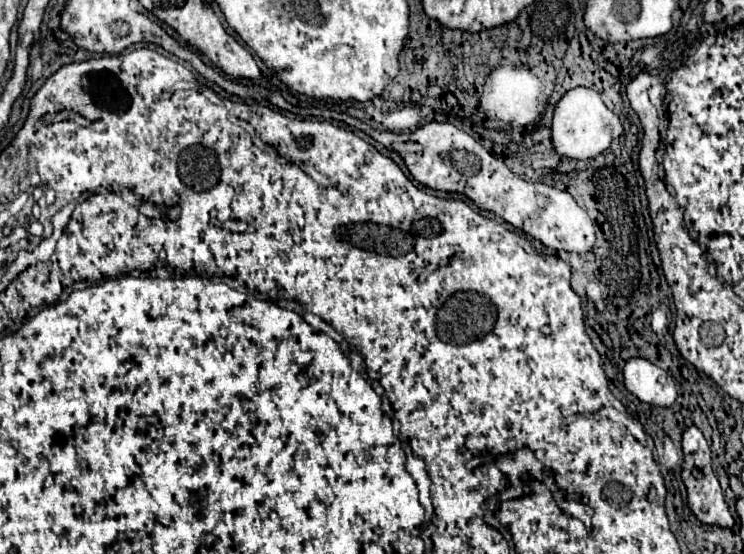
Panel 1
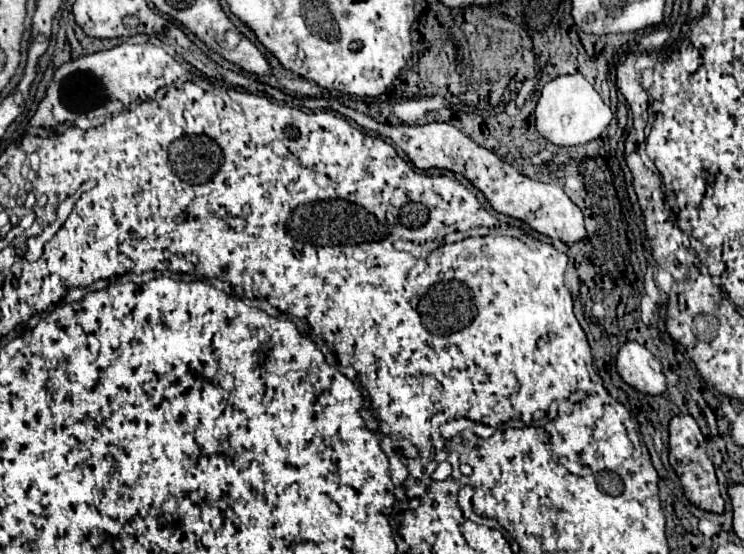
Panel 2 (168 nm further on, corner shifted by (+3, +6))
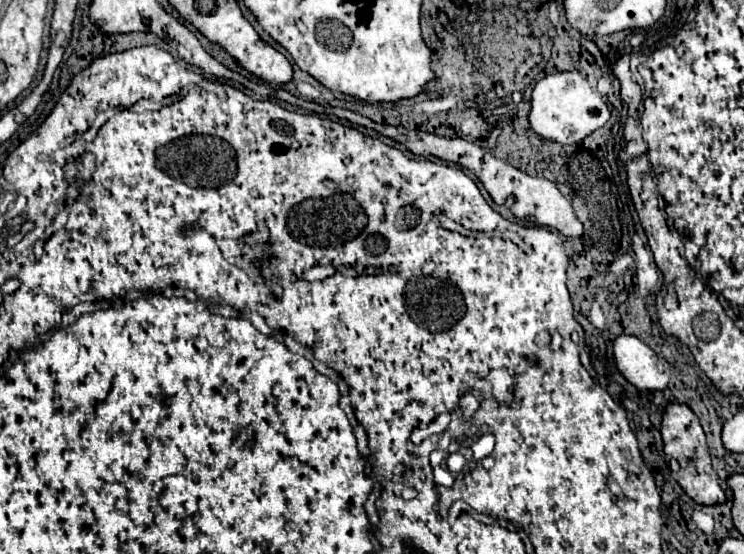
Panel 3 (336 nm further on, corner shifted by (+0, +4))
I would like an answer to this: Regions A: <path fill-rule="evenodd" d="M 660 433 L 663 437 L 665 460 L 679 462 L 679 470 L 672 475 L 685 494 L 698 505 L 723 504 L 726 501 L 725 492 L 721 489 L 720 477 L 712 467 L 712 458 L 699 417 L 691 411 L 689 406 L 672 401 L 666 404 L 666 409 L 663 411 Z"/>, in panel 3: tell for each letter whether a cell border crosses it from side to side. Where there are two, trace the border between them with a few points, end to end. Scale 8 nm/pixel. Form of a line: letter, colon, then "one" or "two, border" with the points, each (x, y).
A: one

